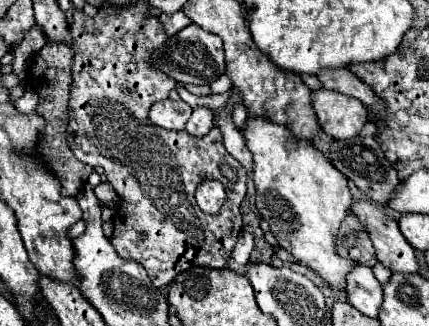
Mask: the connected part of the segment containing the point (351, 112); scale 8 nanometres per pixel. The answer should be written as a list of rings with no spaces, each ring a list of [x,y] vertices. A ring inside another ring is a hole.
[[[318,89],[312,91],[312,103],[320,127],[334,139],[358,137],[364,125],[370,121],[366,105],[348,95]]]

